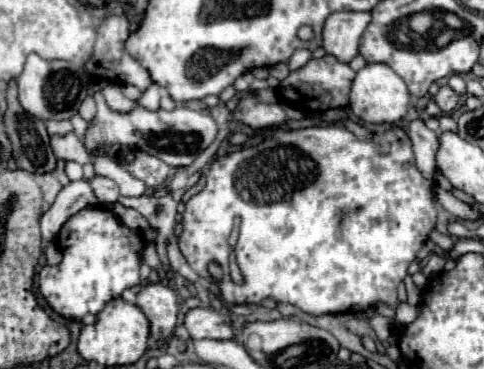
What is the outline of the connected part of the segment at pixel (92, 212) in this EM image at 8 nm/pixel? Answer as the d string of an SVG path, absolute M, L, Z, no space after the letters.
M89 206L69 216L55 242L63 260L55 266L43 266L37 284L49 308L67 320L81 322L87 314L99 314L107 302L141 282L139 268L145 238L141 232L121 224L117 216L103 206Z

